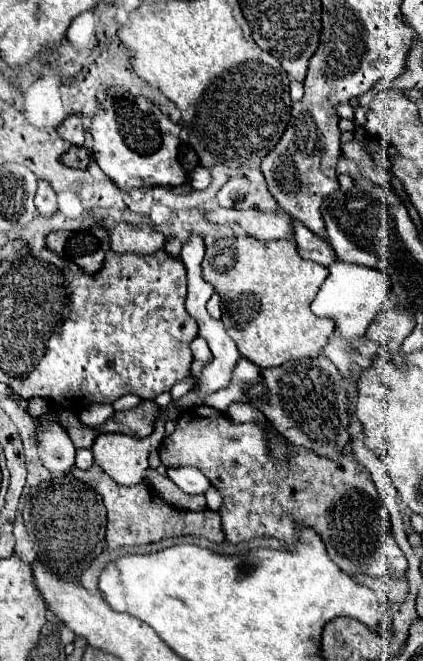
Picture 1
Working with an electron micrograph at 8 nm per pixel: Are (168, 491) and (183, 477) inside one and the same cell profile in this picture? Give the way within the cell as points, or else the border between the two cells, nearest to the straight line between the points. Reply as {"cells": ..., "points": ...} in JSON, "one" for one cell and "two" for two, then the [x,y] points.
{"cells":"two","points":[[167,475],[183,492],[186,492],[190,495],[205,495]]}

